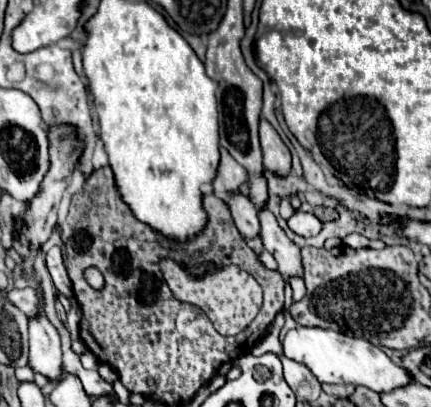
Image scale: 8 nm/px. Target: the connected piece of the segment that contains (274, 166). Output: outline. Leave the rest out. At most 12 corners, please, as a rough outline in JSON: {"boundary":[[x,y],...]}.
{"boundary":[[261,119],[265,169],[279,177],[291,171],[291,153],[271,123]]}

